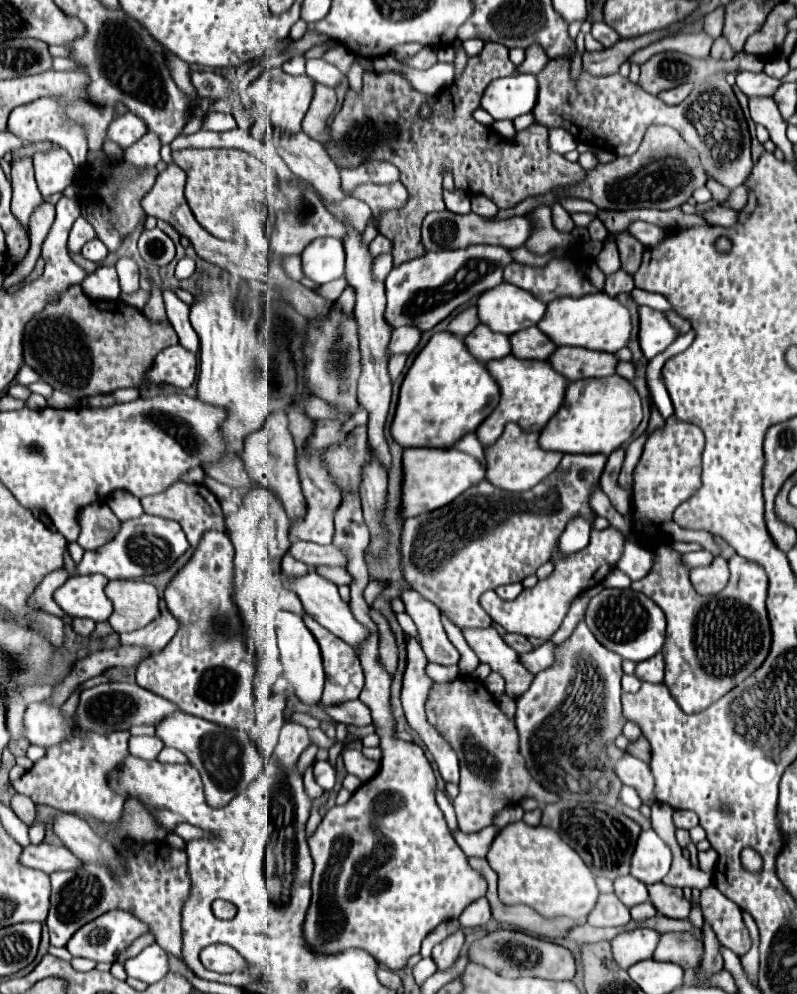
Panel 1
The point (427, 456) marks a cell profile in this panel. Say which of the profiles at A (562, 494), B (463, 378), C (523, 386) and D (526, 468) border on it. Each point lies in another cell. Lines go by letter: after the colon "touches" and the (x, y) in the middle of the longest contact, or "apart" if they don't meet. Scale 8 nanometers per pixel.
A: touches (446, 503)
B: touches (440, 447)
C: touches (479, 438)
D: touches (486, 462)

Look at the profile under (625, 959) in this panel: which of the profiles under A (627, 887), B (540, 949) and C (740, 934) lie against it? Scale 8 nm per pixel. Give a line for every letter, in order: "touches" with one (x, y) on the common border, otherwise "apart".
A: apart
B: apart
C: apart

